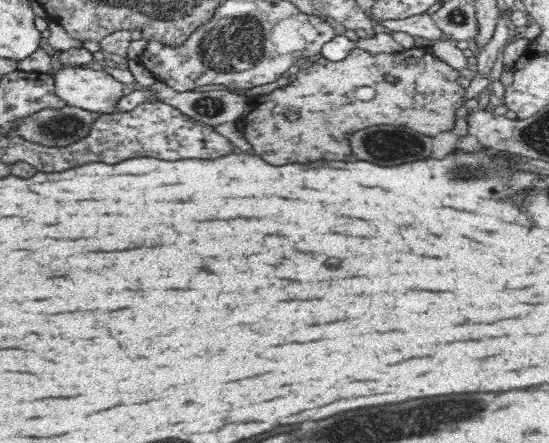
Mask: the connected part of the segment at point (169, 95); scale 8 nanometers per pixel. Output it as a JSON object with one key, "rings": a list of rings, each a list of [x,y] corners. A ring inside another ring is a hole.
{"rings":[[[156,81],[149,87],[160,101],[188,115],[192,120],[210,126],[236,122],[248,110],[249,100],[245,96],[227,90],[179,92],[161,81]]]}

